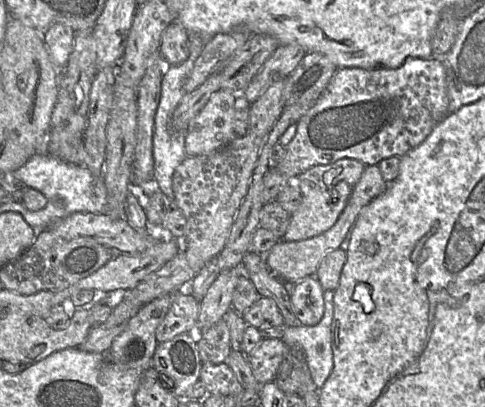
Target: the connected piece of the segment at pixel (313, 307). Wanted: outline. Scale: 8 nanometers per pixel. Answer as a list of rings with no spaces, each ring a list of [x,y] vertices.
[[[315,276],[306,277],[290,286],[294,313],[302,325],[314,326],[324,314],[324,289]]]

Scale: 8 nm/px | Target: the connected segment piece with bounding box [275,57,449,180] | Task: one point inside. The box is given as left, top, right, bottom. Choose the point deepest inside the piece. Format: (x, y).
(366, 114)

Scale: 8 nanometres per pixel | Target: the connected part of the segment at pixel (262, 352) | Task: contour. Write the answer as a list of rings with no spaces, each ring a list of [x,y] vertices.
[[[265,338],[248,356],[253,374],[260,384],[275,381],[288,350],[288,346],[282,339]]]

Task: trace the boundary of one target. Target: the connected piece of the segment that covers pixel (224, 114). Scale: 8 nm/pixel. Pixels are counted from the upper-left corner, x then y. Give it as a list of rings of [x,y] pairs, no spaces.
[[[222,89],[214,93],[183,135],[187,156],[210,154],[234,140],[237,93]]]

